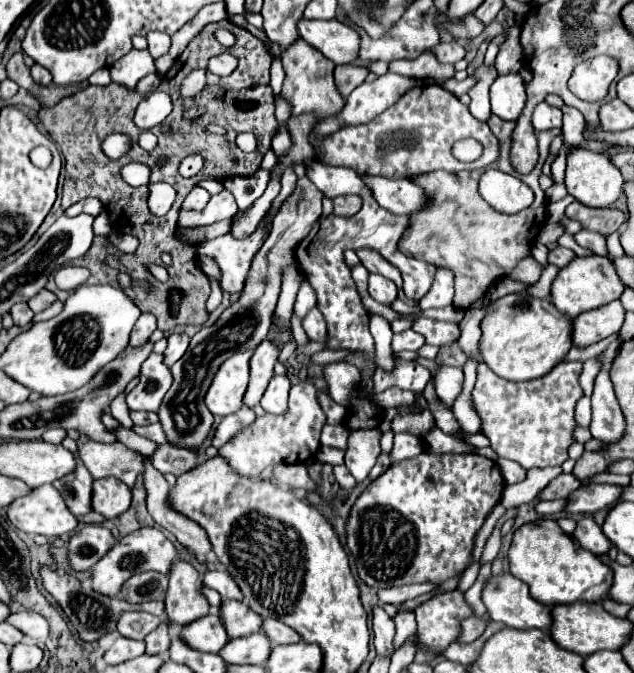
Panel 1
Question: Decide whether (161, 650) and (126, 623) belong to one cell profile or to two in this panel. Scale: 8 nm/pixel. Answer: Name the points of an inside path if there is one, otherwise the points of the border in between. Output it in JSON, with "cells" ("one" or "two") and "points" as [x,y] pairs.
{"cells":"two","points":[[144,641],[144,639],[153,630],[155,630],[155,628],[157,628],[157,626],[164,619]]}

